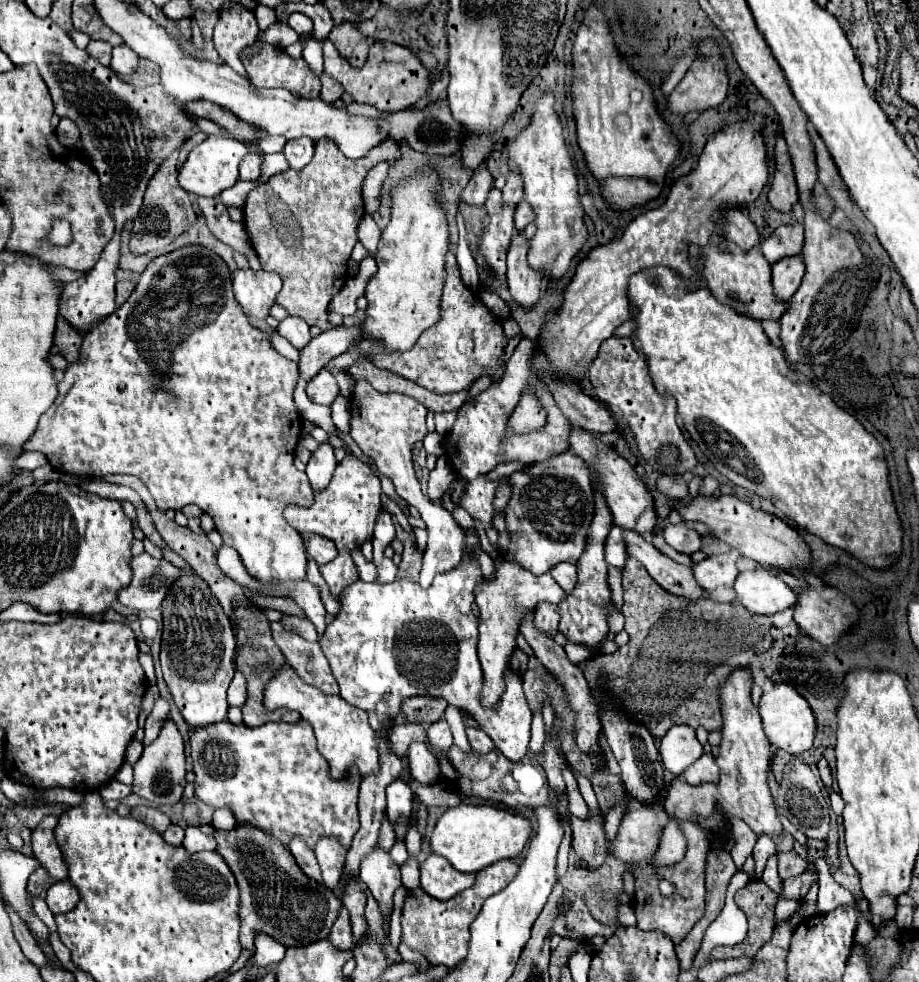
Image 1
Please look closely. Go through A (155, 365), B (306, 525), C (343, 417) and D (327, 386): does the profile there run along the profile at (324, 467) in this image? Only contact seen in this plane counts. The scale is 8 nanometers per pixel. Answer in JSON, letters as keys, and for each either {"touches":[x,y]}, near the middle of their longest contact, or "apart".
{"A":{"touches":[309,482]},"B":{"touches":[329,482]},"C":"apart","D":"apart"}

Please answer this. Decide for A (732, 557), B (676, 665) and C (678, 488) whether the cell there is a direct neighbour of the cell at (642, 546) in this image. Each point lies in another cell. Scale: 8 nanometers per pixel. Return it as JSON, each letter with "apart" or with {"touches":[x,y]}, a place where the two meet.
{"A":{"touches":[697,582]},"B":{"touches":[661,585]},"C":"apart"}

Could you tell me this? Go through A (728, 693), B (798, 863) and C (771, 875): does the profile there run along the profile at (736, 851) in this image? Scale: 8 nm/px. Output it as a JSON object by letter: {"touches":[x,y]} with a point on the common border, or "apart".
{"A":{"touches":[745,823]},"B":"apart","C":"apart"}

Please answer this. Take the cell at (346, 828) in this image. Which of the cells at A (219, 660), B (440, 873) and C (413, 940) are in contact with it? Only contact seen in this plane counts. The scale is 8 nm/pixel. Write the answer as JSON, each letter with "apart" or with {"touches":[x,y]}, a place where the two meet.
{"A":{"touches":[208,723]},"B":"apart","C":"apart"}

